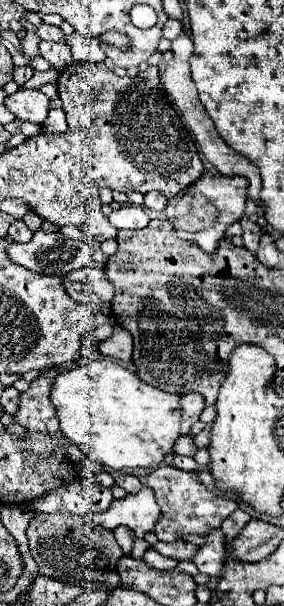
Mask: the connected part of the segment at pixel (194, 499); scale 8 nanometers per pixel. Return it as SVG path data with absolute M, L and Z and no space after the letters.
M159 466L155 468L149 478L147 486L153 488L157 496L157 504L161 506L161 522L155 526L155 534L163 542L173 542L179 540L181 534L207 534L213 528L219 528L221 522L239 508L237 502L225 496L213 496L211 492L205 490L205 486L199 482L195 472L185 472L175 466Z

